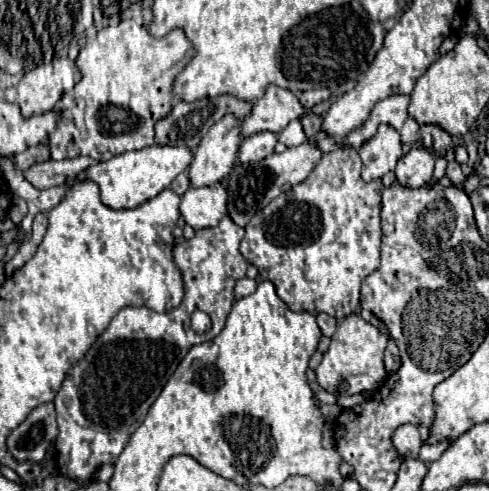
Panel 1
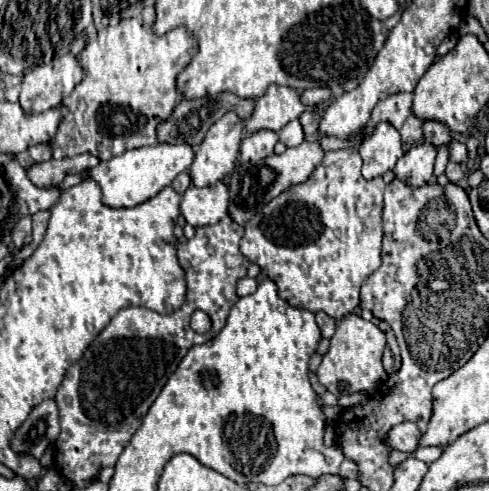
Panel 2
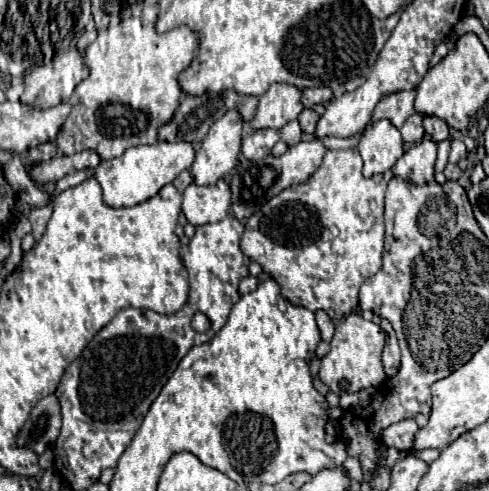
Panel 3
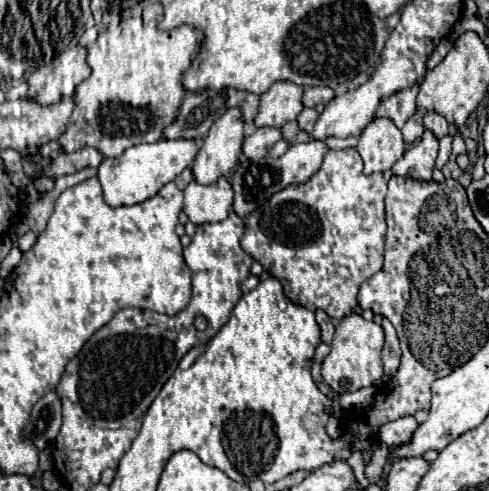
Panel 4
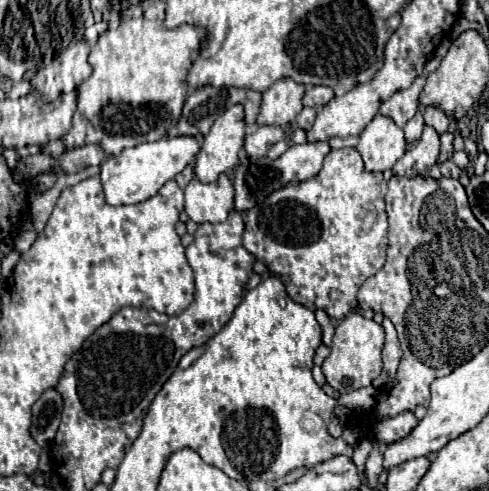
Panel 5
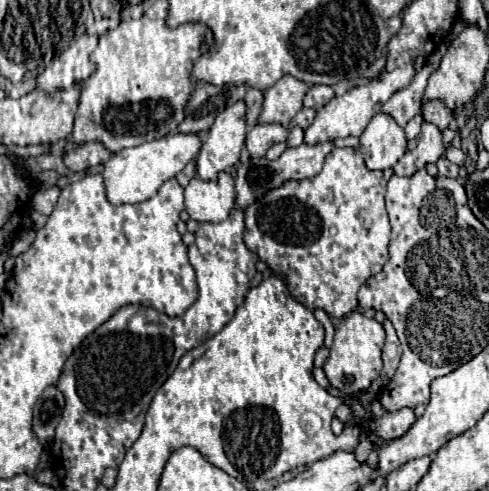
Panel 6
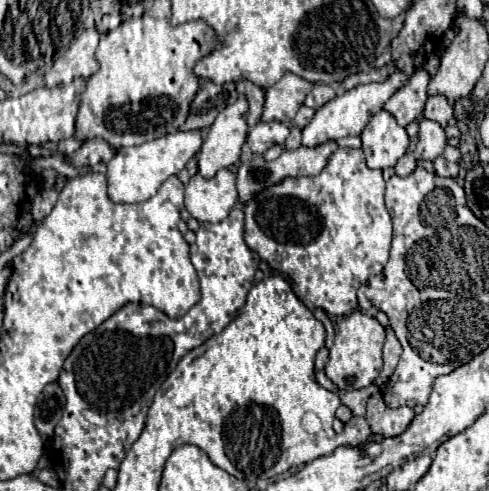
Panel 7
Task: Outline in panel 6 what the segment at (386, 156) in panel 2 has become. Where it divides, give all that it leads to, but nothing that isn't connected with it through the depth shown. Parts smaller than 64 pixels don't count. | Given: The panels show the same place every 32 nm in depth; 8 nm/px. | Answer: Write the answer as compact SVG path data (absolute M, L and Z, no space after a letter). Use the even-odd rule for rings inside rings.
M376 114L360 136L360 154L368 170L392 168L406 152L404 130L386 114Z

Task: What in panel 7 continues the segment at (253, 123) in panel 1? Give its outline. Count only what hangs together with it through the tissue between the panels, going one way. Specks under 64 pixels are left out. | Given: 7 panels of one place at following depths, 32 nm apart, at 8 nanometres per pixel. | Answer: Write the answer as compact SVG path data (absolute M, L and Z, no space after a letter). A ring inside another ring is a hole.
M284 74L282 80L278 80L274 86L266 90L266 102L264 102L264 112L262 112L262 122L276 120L290 124L296 112L300 110L304 96L310 92L312 84L294 76L294 74Z

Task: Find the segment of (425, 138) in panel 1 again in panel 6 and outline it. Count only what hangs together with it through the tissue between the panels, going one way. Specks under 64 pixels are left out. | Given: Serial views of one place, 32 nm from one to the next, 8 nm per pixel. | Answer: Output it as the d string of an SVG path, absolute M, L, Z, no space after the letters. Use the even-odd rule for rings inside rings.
M432 100L432 102L426 102L422 106L422 116L424 120L428 120L430 124L436 124L436 128L440 130L446 130L448 124L450 124L450 118L452 118L452 112L438 100Z

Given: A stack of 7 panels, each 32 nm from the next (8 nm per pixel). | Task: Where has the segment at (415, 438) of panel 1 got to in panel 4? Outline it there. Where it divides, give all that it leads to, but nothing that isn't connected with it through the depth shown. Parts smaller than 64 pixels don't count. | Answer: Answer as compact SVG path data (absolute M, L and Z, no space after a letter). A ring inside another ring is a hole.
M404 416L384 424L378 436L386 446L400 448L400 444L408 444L408 440L412 440L412 432L416 432L416 428L418 428L418 422L414 420L414 416Z

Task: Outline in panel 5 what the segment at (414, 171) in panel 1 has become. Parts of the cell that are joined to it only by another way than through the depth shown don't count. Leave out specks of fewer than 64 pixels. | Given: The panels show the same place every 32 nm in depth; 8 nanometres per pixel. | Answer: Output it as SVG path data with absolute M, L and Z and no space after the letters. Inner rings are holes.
M424 126L420 142L414 148L406 150L406 154L394 164L392 172L396 176L406 176L406 178L430 176L428 170L430 166L436 164L438 152L440 152L440 136L434 132L434 128Z

